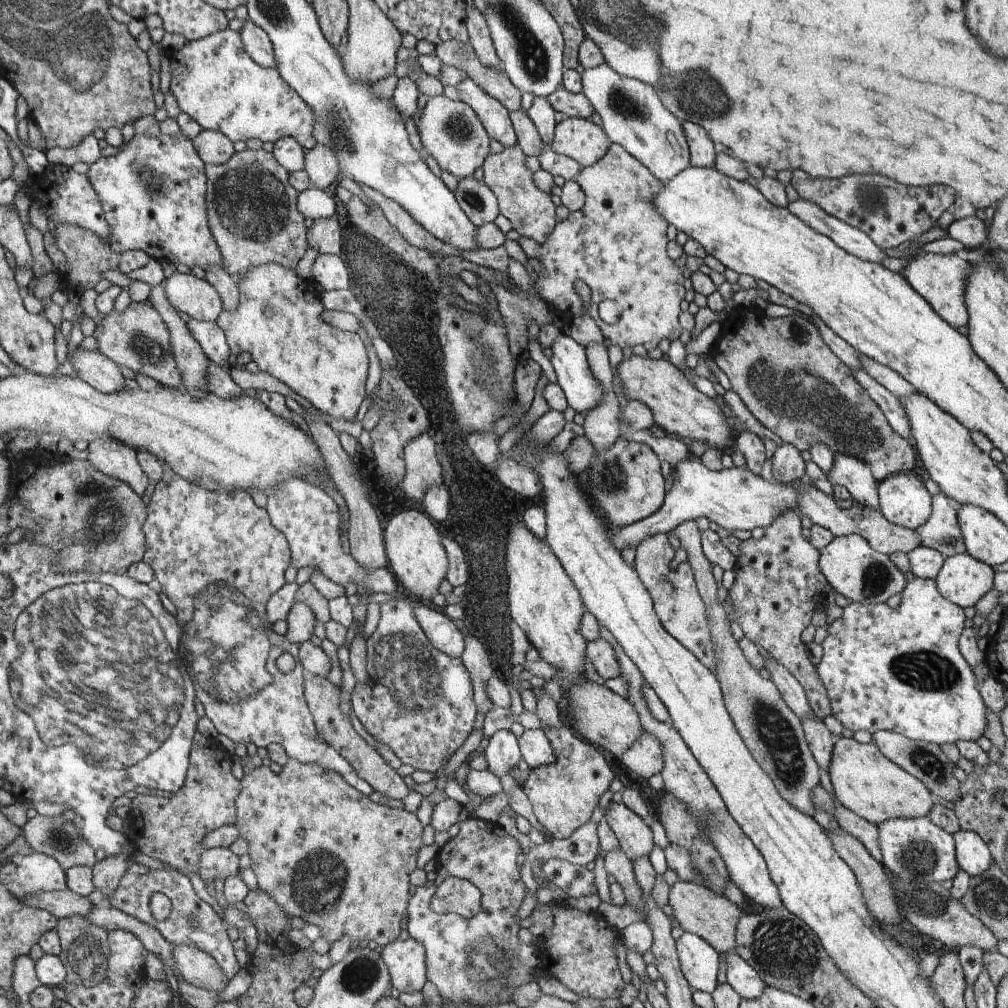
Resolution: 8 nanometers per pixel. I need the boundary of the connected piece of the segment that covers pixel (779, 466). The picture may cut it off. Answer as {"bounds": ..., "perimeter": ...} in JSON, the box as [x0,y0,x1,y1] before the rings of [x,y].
{"bounds":[772,443,806,484],"perimeter":[[[789,443],[777,448],[772,460],[772,476],[781,484],[792,483],[806,477],[805,462],[801,453]]]}

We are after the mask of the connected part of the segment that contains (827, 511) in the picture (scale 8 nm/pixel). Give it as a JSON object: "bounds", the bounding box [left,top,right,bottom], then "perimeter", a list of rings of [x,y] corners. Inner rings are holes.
{"bounds":[798,486,920,554],"perimeter":[[[802,486],[802,492],[798,492],[798,513],[807,516],[817,526],[822,526],[826,530],[830,530],[833,537],[842,537],[850,534],[858,534],[864,538],[868,545],[878,553],[895,554],[896,552],[910,553],[920,546],[920,536],[915,530],[909,530],[902,526],[891,524],[884,518],[879,510],[872,510],[866,506],[854,504],[848,510],[842,510],[838,506],[837,499],[833,496],[824,494],[818,488],[810,488],[810,486]]]}

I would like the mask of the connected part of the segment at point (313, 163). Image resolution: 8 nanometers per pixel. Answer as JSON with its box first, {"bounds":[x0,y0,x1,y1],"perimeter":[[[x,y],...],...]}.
{"bounds":[305,144,341,190],"perimeter":[[[317,144],[314,149],[307,150],[305,172],[310,180],[310,188],[320,190],[328,188],[334,181],[341,178],[336,154],[322,144]]]}

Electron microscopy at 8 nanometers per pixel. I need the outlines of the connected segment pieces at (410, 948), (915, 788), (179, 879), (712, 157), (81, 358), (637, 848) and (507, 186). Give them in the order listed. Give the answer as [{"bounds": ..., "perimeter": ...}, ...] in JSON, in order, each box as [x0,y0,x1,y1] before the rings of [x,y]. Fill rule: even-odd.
[{"bounds":[381,938,426,992],"perimeter":[[[408,938],[397,939],[385,947],[381,955],[392,976],[392,985],[400,992],[416,992],[422,988],[426,984],[424,946]]]},{"bounds":[830,738,933,825],"perimeter":[[[835,738],[832,750],[830,781],[838,801],[872,825],[896,818],[922,818],[932,810],[933,795],[912,772],[896,766],[873,743],[860,744],[853,738]]]},{"bounds":[109,863,241,979],"perimeter":[[[133,863],[126,870],[125,877],[121,879],[117,892],[109,899],[113,908],[156,928],[166,941],[174,942],[174,934],[176,934],[178,940],[184,938],[186,944],[196,946],[199,950],[212,955],[220,964],[226,978],[232,979],[241,970],[232,946],[233,942],[230,941],[227,933],[228,926],[216,914],[214,908],[196,894],[186,875],[178,873],[176,870],[152,870],[152,868]],[[156,893],[164,894],[170,900],[172,909],[174,908],[171,916],[167,918],[168,922],[158,922],[160,918],[154,917],[151,912],[151,896]]]},{"bounds":[683,121,717,167],"perimeter":[[[686,121],[683,122],[683,125],[689,142],[689,150],[693,152],[691,166],[715,167],[717,153],[709,132],[694,122]]]},{"bounds":[70,347,124,394],"perimeter":[[[80,347],[76,348],[72,352],[74,358],[70,360],[70,362],[73,361],[74,370],[78,370],[76,374],[80,376],[80,379],[104,394],[112,394],[124,388],[124,378],[112,359],[98,351],[82,350]]]},{"bounds":[605,803,654,861],"perimeter":[[[611,803],[605,813],[605,820],[630,861],[650,856],[654,846],[652,830],[640,815],[636,815],[623,803]]]},{"bounds":[484,144,556,244],"perimeter":[[[516,144],[514,148],[504,148],[498,154],[490,154],[486,158],[484,169],[484,183],[497,196],[501,215],[510,220],[512,229],[521,237],[526,237],[544,244],[549,241],[550,232],[556,229],[556,216],[554,204],[550,194],[544,194],[532,182],[532,172],[526,168],[526,156],[521,147]]]}]

